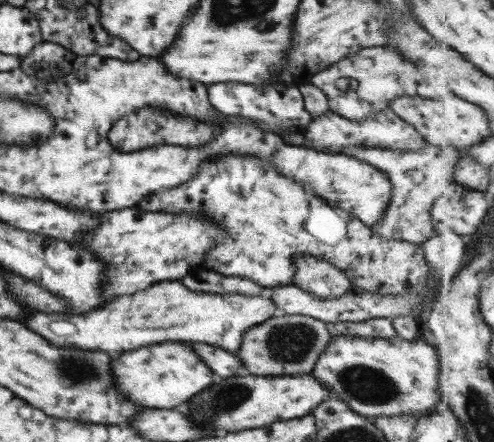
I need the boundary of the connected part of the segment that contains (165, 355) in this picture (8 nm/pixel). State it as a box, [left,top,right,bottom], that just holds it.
[112,342,216,409]

